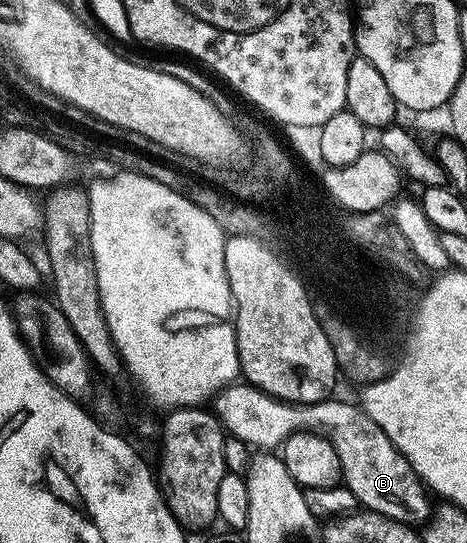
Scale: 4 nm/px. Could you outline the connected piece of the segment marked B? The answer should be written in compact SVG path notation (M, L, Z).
M235 382L215 394L212 411L229 435L249 444L254 450L278 450L297 432L315 432L332 442L336 458L340 458L344 486L356 494L359 505L365 511L384 514L411 526L425 525L431 519L431 497L426 485L416 470L412 470L408 458L396 450L388 434L384 434L384 430L380 430L380 426L376 426L376 422L372 422L372 418L357 403L345 404L342 400L331 398L315 404L286 404L251 384Z

